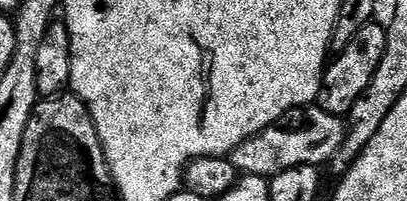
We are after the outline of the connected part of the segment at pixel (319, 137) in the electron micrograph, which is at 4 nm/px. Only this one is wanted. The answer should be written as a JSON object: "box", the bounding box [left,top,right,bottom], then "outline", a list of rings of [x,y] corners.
{"box":[228,104,347,178],"outline":[[[314,104],[300,110],[293,110],[281,118],[274,126],[268,126],[263,132],[251,136],[246,142],[240,142],[228,155],[231,164],[235,164],[238,175],[273,178],[287,168],[315,166],[318,168],[332,163],[334,156],[345,139],[347,126],[338,115],[321,109]]]}

